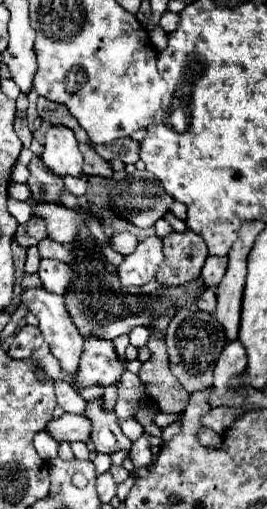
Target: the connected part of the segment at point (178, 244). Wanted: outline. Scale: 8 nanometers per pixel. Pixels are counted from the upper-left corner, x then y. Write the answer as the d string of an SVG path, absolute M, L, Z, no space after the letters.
M189 229L185 233L173 231L163 239L163 249L165 261L157 269L155 281L161 285L185 285L199 277L207 259L207 247L199 235Z

